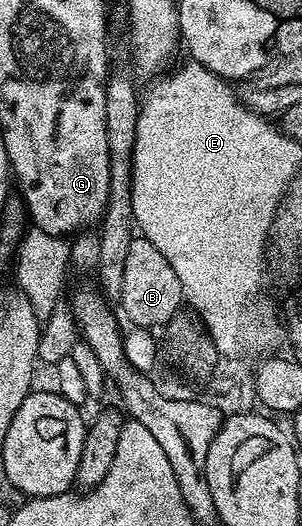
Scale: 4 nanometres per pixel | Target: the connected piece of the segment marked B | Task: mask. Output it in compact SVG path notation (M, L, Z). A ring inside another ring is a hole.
M134 236L131 248L127 251L127 263L123 266L123 291L119 298L121 309L130 326L139 329L156 330L156 325L168 326L183 309L183 298L179 287L179 275L167 263L159 247L145 237Z

